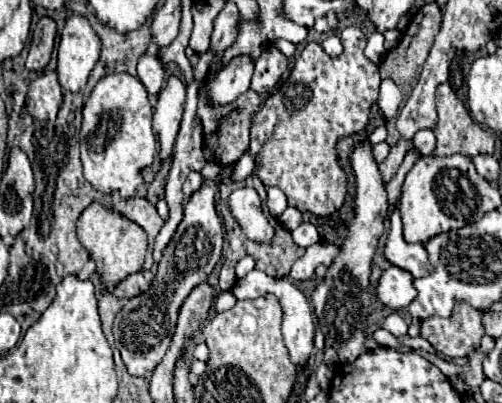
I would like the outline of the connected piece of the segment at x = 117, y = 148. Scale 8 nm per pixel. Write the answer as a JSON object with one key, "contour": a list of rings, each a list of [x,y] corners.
{"contour":[[[127,72],[101,78],[83,106],[83,128],[79,132],[81,162],[85,178],[101,192],[119,190],[131,196],[141,184],[141,170],[153,164],[157,138],[151,128],[153,108],[143,82]]]}

